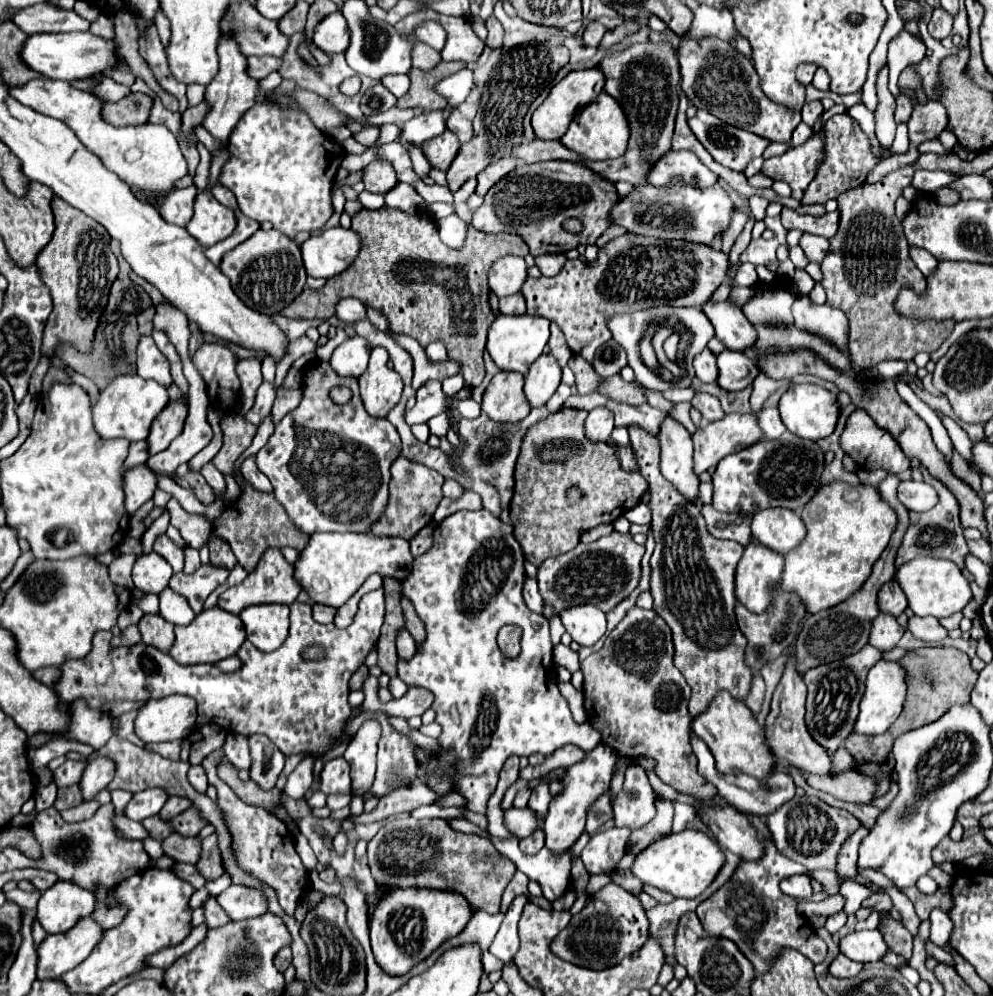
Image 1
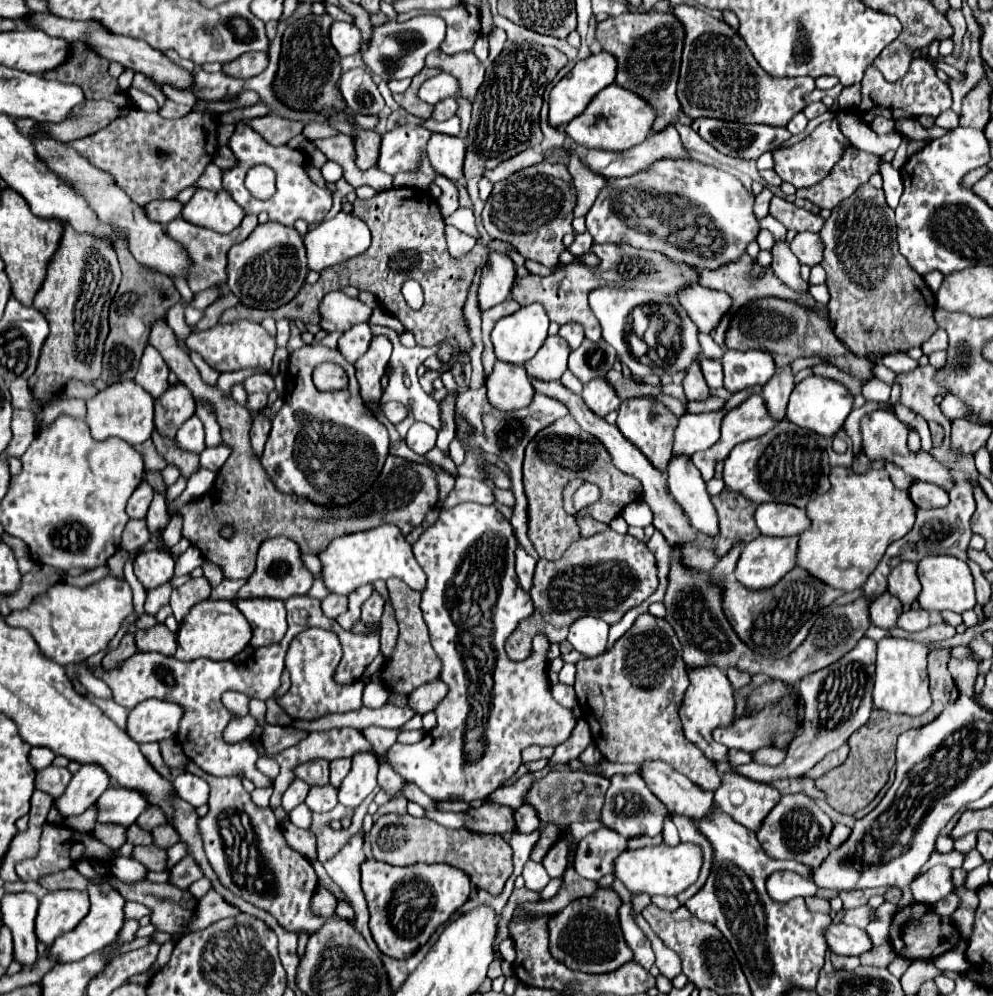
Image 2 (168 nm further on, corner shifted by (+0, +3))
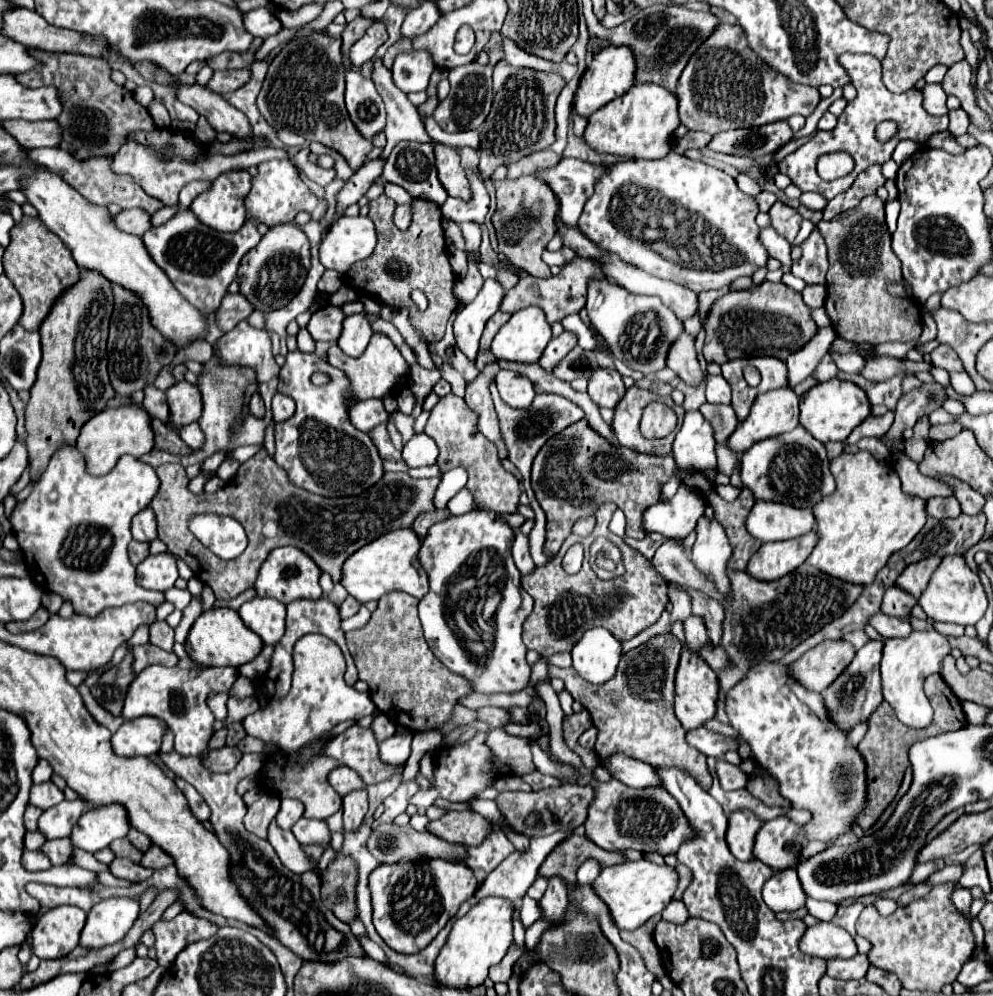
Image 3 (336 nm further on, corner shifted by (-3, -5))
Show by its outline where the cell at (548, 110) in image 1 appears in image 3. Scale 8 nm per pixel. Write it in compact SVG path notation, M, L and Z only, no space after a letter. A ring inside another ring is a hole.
M608 46L608 48L594 54L592 64L582 74L578 90L574 94L574 104L572 104L574 112L588 118L598 108L602 108L610 100L614 100L614 98L622 96L626 90L630 90L632 84L634 84L634 54L630 52L630 48Z

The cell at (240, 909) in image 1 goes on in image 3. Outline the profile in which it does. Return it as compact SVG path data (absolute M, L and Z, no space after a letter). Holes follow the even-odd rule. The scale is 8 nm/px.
M182 912L172 920L158 920L152 930L156 934L156 950L158 950L158 964L168 968L174 958L192 942L210 938L218 932L218 924L198 918L190 912Z

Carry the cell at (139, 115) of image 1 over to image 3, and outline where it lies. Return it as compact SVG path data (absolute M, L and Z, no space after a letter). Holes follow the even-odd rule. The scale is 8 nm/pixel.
M8 120L2 124L22 148L52 148L62 142L62 126L56 120L28 122L28 120Z

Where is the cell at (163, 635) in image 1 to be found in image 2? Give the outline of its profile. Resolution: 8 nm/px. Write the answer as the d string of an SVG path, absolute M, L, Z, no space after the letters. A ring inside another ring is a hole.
M159 624L149 630L137 630L135 632L135 644L137 652L161 652L165 656L175 656L177 650L177 638L173 632L167 630L165 624Z

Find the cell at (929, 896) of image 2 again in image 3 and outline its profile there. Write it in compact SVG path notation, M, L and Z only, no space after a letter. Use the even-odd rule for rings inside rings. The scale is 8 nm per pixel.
M954 888L952 894L950 894L950 900L952 904L962 912L962 914L968 914L968 908L970 908L970 902L972 902L972 896L970 896L970 890L966 888Z

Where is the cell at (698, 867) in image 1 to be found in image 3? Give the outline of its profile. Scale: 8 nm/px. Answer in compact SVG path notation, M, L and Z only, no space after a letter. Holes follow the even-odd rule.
M646 858L638 862L622 862L614 864L602 870L602 876L598 876L598 882L592 884L594 890L602 896L602 900L608 904L610 912L614 914L614 922L620 930L634 930L642 926L650 916L660 914L668 902L672 902L674 892L678 888L678 872L676 868L664 864L658 866Z

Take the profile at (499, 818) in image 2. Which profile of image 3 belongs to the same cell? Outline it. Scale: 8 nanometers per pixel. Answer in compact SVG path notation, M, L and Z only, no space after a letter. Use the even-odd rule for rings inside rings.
M452 810L446 816L430 822L428 830L448 842L478 846L492 834L492 824L476 812L454 812Z

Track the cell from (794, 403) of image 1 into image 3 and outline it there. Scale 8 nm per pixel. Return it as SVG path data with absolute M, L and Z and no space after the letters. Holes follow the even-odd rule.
M832 378L828 382L820 382L808 392L804 392L800 400L800 426L804 426L814 438L822 444L826 442L844 442L850 432L870 414L870 402L862 388L852 382Z

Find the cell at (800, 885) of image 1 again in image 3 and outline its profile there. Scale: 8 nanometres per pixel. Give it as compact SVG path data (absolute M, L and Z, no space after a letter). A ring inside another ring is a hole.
M794 868L776 872L762 888L762 898L766 906L774 912L792 912L806 904L806 892L798 880Z

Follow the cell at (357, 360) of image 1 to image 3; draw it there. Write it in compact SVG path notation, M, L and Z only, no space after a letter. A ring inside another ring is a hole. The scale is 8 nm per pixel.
M354 314L346 318L342 336L338 338L338 346L346 356L358 358L364 354L370 338L372 338L372 328L366 320L366 314Z

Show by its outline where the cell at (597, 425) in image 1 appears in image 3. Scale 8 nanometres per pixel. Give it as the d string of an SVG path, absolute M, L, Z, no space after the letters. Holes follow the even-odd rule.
M600 368L588 380L588 394L596 406L616 408L626 394L626 388L616 368Z

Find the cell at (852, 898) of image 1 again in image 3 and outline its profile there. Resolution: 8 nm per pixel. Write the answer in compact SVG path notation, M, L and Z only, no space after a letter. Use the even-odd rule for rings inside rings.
M808 898L806 908L808 908L808 912L810 912L812 916L816 916L816 918L820 918L820 920L826 920L826 922L832 920L834 914L836 914L836 910L838 910L836 904L830 904L830 902L818 902L818 900L812 900L812 898Z

